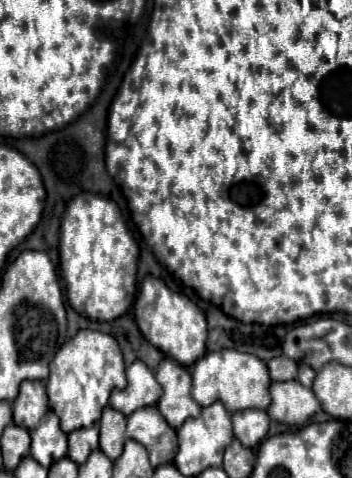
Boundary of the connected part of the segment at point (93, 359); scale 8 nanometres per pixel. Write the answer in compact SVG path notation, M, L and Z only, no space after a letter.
M83 329L73 339L69 339L55 355L49 365L47 379L47 395L49 407L57 413L61 421L61 429L71 433L73 429L83 429L95 425L101 417L103 407L109 403L109 395L113 389L123 389L127 385L125 379L125 363L117 341L111 335L101 331Z

